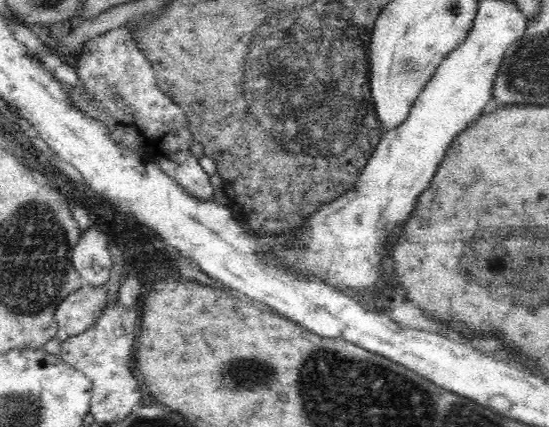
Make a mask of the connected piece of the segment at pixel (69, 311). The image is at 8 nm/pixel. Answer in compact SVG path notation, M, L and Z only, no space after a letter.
M83 283L77 291L69 293L57 307L54 318L58 323L57 339L63 343L69 337L81 336L85 329L93 327L97 317L103 313L107 301L105 286Z

